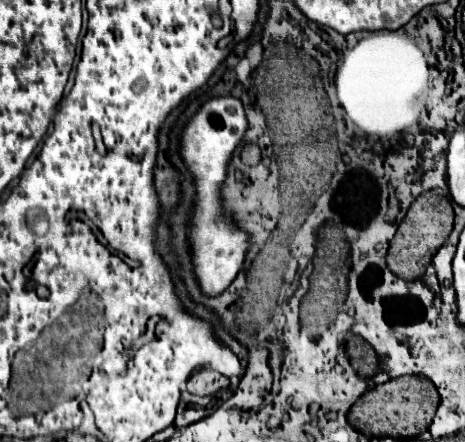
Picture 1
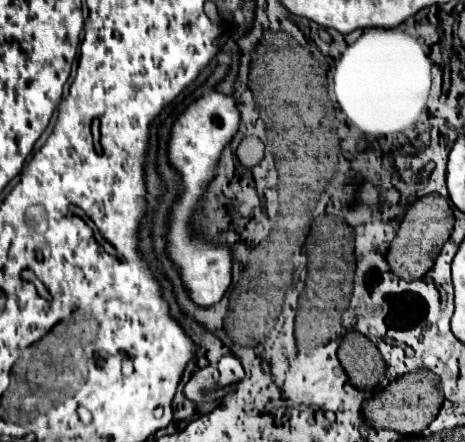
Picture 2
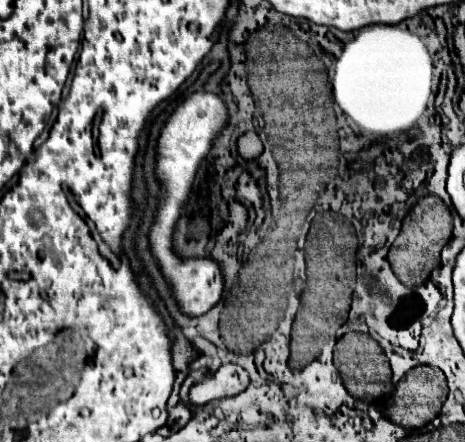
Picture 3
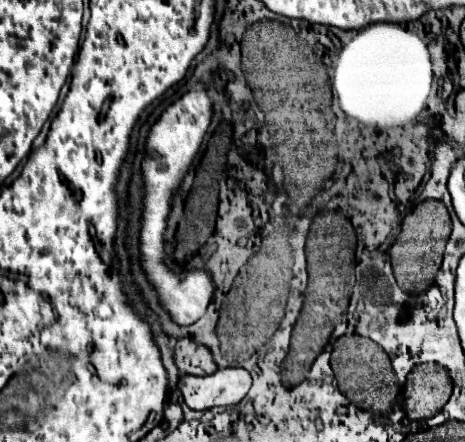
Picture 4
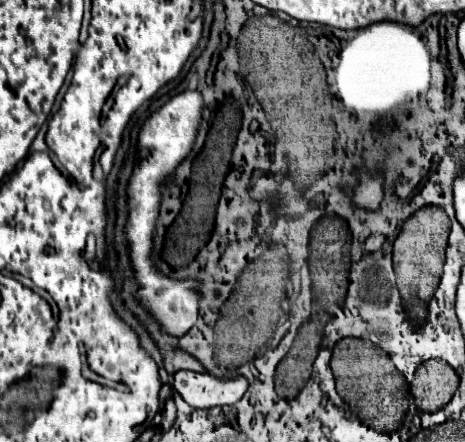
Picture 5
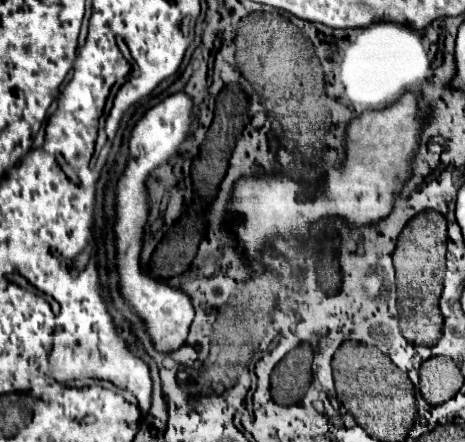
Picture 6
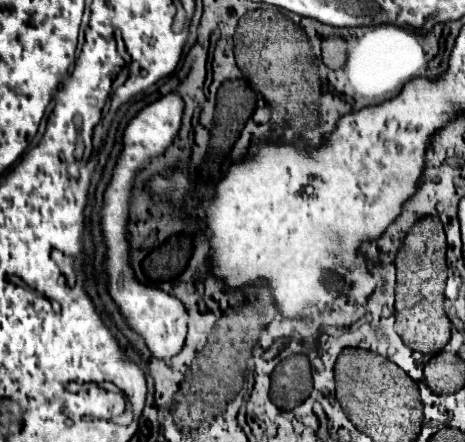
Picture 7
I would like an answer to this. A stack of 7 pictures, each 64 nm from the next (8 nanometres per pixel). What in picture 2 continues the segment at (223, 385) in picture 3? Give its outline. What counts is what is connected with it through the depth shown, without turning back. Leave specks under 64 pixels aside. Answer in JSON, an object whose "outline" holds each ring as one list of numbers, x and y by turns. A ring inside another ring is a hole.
{"outline":[[225,355,221,357,218,361,217,369,220,374,218,382,218,386,220,387,234,385,240,382,245,376,244,368,239,359,233,355],[226,378,230,378,230,380,226,380]]}

